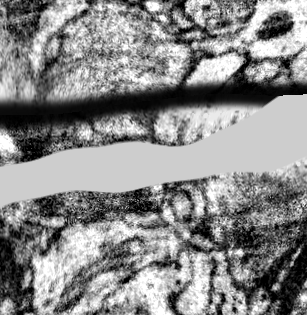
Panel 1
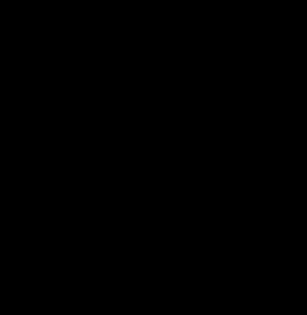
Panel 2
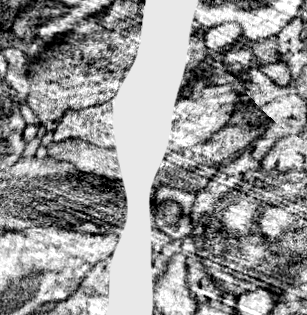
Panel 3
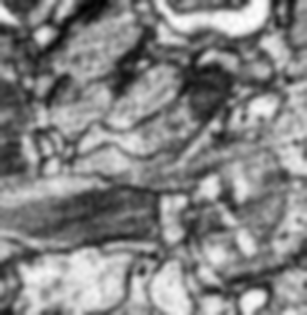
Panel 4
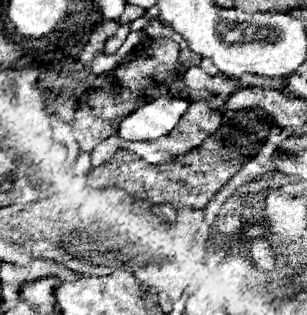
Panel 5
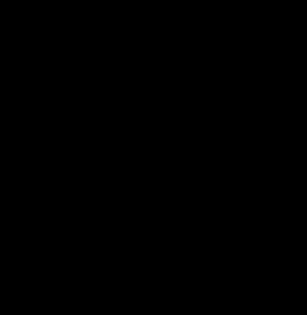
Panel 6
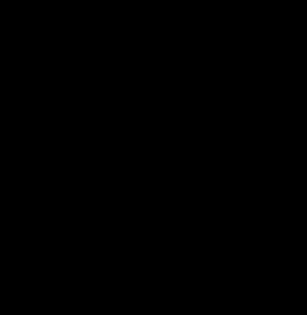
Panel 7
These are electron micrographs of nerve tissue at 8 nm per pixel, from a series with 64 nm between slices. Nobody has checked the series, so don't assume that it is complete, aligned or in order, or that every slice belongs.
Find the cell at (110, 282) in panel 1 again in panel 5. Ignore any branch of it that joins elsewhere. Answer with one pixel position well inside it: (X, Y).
(96, 313)

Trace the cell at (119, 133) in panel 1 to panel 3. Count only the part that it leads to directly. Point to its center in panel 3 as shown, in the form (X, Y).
(190, 169)

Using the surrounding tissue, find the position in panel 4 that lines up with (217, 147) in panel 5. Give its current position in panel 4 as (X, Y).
(172, 111)

